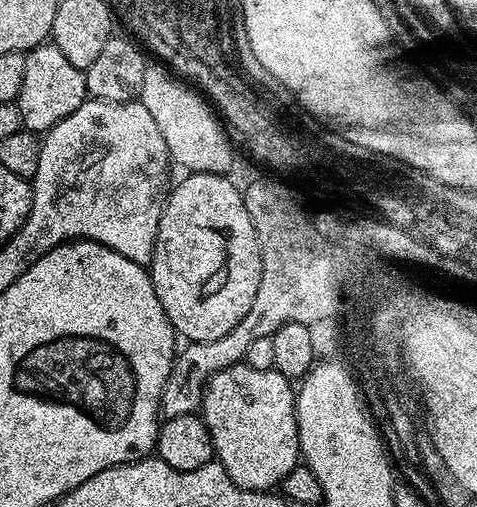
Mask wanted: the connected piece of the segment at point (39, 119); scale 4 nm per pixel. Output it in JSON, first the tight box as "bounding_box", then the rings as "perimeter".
{"bounding_box":[18,43,88,135],"perimeter":[[[45,43],[28,50],[26,79],[22,79],[22,91],[18,98],[23,128],[40,135],[73,113],[88,97],[84,74],[85,70],[70,63],[70,59],[66,59],[66,55],[54,44]]]}

